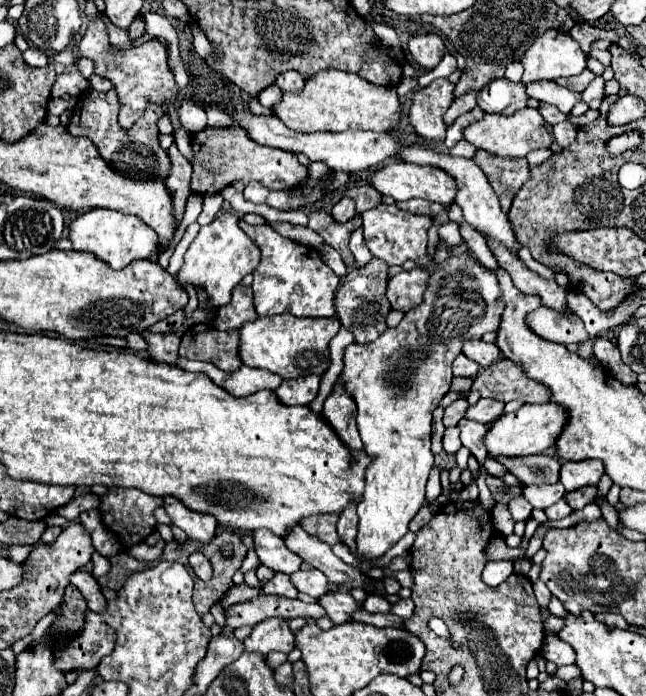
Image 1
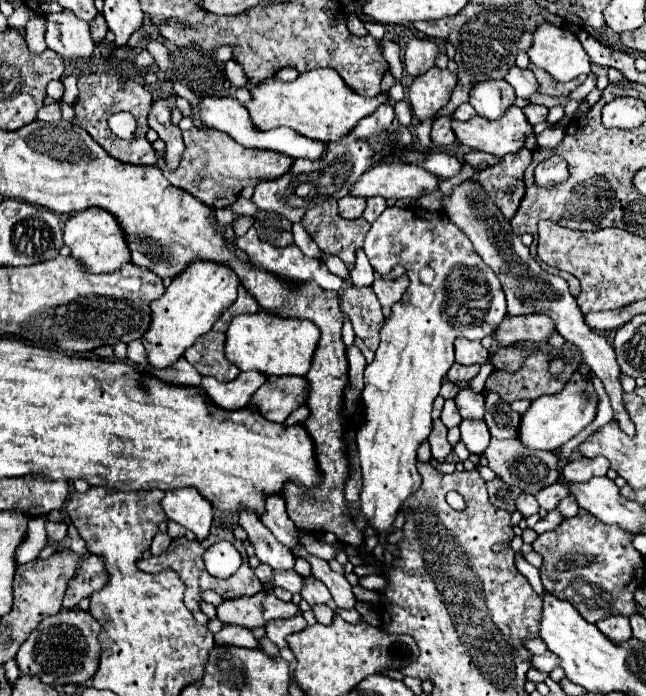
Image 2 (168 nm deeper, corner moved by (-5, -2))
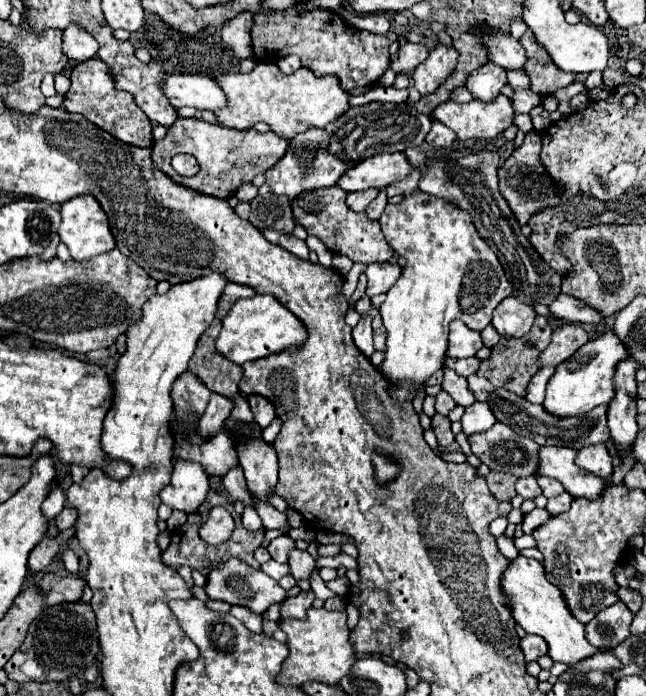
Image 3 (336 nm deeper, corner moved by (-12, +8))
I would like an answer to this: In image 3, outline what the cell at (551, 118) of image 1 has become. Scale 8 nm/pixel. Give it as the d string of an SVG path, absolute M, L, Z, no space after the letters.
M514 88L514 108L518 114L528 114L532 108L536 108L542 102L542 96L532 92L532 90L522 90L522 88Z

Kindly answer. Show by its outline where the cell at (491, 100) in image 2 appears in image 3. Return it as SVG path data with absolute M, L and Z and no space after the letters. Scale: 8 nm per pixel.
M492 62L474 70L466 80L466 88L472 92L472 96L478 100L484 100L484 102L496 100L496 96L500 94L500 90L506 84L508 84L506 70Z

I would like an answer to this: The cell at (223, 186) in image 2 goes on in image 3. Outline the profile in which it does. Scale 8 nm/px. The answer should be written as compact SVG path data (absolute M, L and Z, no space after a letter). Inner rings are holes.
M180 118L176 124L168 128L168 134L164 140L154 142L152 146L152 162L158 170L166 172L174 182L188 186L192 190L198 190L208 196L216 198L230 198L236 194L236 190L252 182L256 174L264 174L268 168L272 168L288 150L288 140L282 136L276 136L272 132L260 134L256 130L232 130L208 124L200 118ZM174 154L192 154L196 156L200 164L200 172L192 178L180 176L172 164L170 158Z

